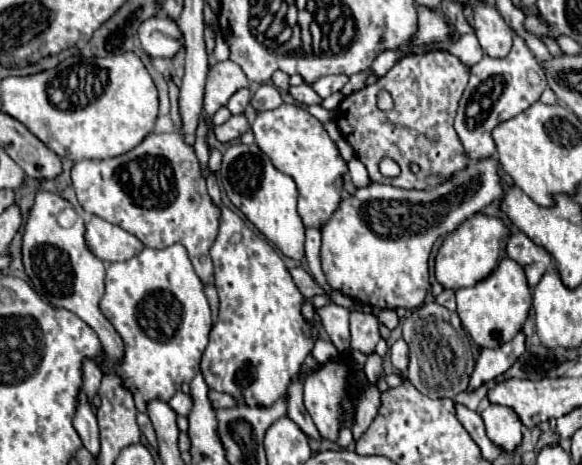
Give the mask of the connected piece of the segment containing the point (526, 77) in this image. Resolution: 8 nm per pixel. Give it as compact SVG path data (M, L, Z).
M514 34L512 52L504 60L494 60L484 56L478 64L472 66L470 82L462 94L454 128L466 148L466 154L472 160L496 156L496 142L492 138L492 130L502 122L518 116L536 104L546 88L546 74L542 64L526 46L526 40Z

